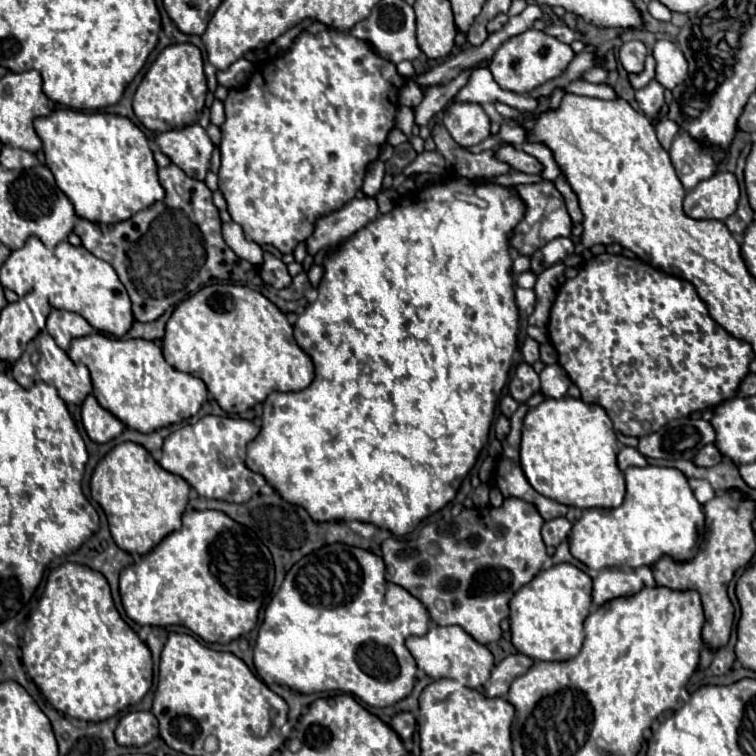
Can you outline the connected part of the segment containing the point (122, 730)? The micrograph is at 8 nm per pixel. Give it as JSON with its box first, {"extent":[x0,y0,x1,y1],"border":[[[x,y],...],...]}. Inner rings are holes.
{"extent":[114,710,158,748],"border":[[[146,710],[128,712],[120,718],[114,734],[118,744],[140,748],[158,736],[158,720],[152,712]]]}

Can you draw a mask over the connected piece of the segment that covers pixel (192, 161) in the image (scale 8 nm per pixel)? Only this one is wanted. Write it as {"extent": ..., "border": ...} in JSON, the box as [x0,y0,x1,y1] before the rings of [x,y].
{"extent":[154,124,214,180],"border":[[[190,124],[184,128],[160,132],[156,134],[154,142],[190,178],[194,180],[206,178],[214,144],[210,142],[206,130],[200,124]]]}

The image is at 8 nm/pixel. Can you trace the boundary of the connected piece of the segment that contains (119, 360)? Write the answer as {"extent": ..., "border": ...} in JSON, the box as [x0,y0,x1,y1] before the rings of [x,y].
{"extent":[68,332,208,432],"border":[[[92,332],[88,336],[74,338],[68,356],[72,362],[82,362],[90,370],[98,402],[114,412],[114,416],[118,416],[128,428],[140,432],[154,432],[194,416],[208,396],[206,384],[192,374],[172,368],[160,346],[152,340],[122,340],[102,332]]]}

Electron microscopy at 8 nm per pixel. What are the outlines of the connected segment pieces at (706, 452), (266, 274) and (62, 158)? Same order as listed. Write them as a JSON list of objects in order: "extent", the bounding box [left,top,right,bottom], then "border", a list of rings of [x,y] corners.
[{"extent":[694,444,724,466],"border":[[[708,444],[706,448],[702,448],[700,452],[698,452],[698,456],[694,458],[694,462],[698,464],[698,466],[716,466],[716,464],[720,464],[724,460],[724,456],[722,456],[722,452],[716,448],[716,444]]]},{"extent":[260,252,292,288],"border":[[[264,252],[264,264],[260,266],[260,276],[274,288],[286,288],[292,282],[286,264],[280,258],[272,256],[270,252]]]},{"extent":[34,108,164,224],"border":[[[60,108],[36,118],[34,128],[42,140],[46,164],[56,184],[72,200],[78,216],[114,224],[164,198],[148,138],[130,118]]]}]

